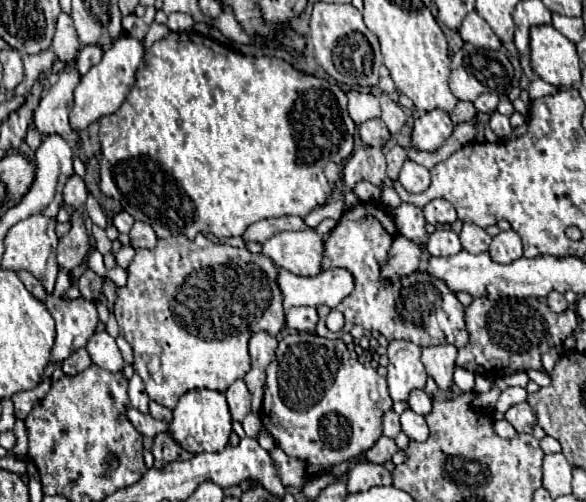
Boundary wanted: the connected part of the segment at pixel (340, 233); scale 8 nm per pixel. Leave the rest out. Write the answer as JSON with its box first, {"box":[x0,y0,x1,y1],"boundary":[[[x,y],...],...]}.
{"box":[315,204,469,348],"boundary":[[[359,204],[343,214],[337,228],[325,236],[325,268],[347,268],[355,276],[355,292],[347,296],[337,310],[345,316],[345,326],[339,332],[331,332],[325,326],[325,318],[331,312],[329,306],[319,306],[319,324],[315,332],[325,338],[341,338],[353,326],[361,326],[371,332],[381,332],[389,342],[391,340],[409,340],[417,346],[435,346],[435,344],[453,344],[463,348],[469,342],[465,328],[465,306],[459,304],[455,294],[443,284],[443,280],[427,274],[415,272],[403,278],[405,284],[397,282],[379,282],[379,266],[387,258],[387,252],[397,236],[393,218],[375,204]]]}

